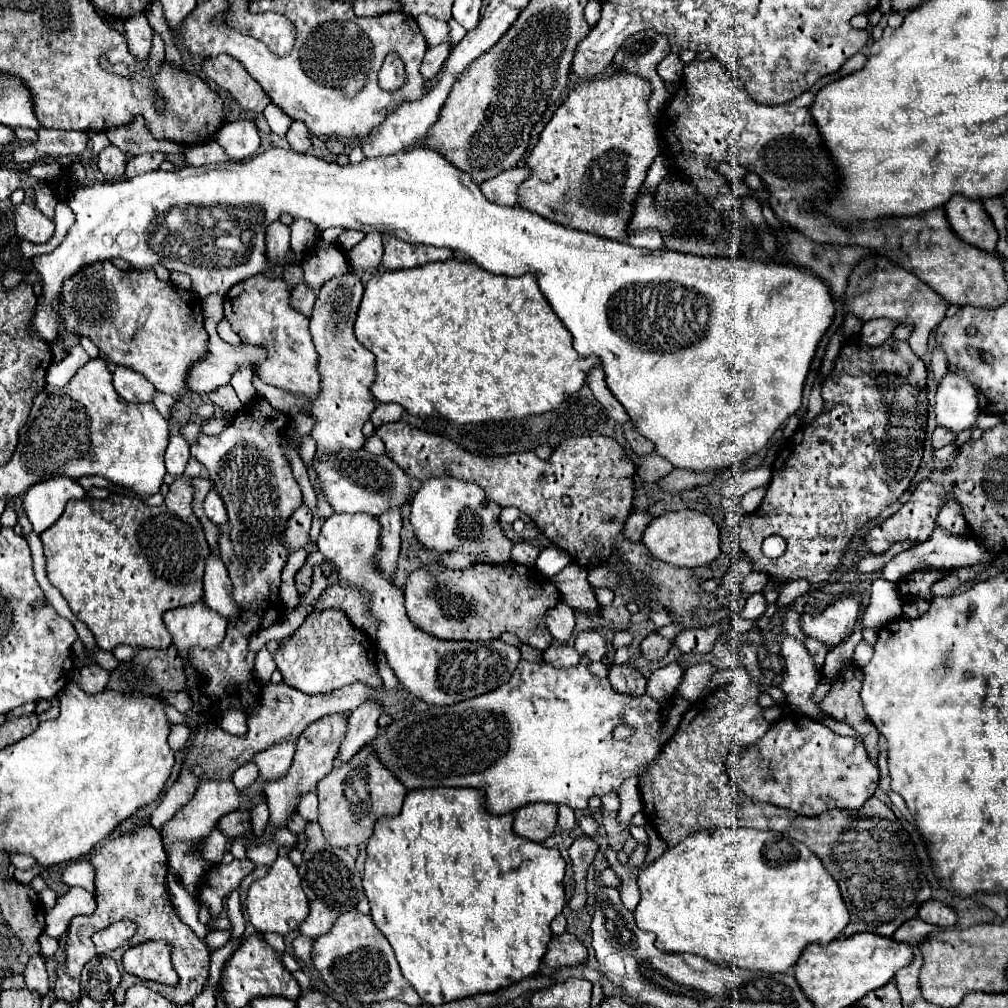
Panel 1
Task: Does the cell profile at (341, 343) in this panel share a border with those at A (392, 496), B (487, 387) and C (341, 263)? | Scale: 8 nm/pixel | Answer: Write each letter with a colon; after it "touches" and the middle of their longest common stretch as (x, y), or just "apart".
A: touches (338, 451)
B: touches (365, 347)
C: touches (334, 277)

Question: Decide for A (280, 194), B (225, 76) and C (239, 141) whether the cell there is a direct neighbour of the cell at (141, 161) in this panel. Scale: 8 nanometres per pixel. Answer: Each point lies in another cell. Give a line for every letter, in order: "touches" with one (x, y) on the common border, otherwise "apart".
A: touches (141, 173)
B: apart
C: apart

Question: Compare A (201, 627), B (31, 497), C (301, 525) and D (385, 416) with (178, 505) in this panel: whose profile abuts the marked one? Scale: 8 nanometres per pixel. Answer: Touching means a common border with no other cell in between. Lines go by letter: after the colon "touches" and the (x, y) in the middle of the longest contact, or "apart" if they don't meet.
A: touches (173, 608)
B: touches (63, 512)
C: apart
D: apart

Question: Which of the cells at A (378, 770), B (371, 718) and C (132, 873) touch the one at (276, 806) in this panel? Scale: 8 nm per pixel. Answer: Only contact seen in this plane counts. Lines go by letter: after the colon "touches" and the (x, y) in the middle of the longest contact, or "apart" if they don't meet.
A: touches (324, 777)
B: touches (344, 739)
C: apart

